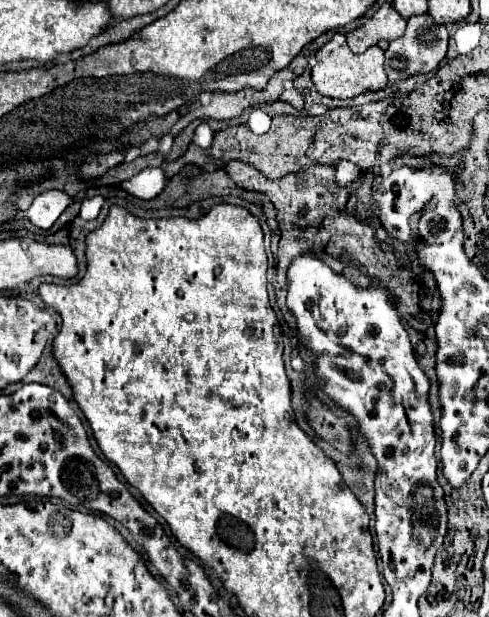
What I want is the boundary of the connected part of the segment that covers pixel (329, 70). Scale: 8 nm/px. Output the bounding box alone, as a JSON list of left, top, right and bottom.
[312,34,388,98]

